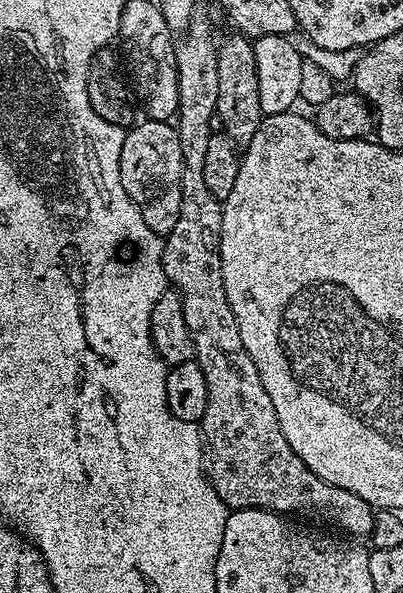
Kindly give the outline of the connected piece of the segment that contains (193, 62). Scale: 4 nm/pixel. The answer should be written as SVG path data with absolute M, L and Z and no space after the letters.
M194 17L189 30L180 36L176 44L177 80L179 81L179 105L175 116L175 126L179 133L179 150L183 152L183 173L179 177L179 221L175 221L175 229L164 236L163 257L161 264L165 270L168 286L181 294L183 301L183 318L187 321L187 329L193 342L193 359L203 369L203 377L207 379L207 409L203 413L201 434L204 446L207 448L207 474L215 493L230 509L254 507L260 511L276 511L278 515L301 519L314 519L317 523L326 523L329 527L338 527L345 537L369 537L373 534L374 508L369 506L363 497L351 493L347 489L339 489L327 481L323 481L287 445L287 437L279 429L279 421L275 417L275 405L271 405L271 397L267 397L267 389L263 389L263 381L259 377L259 369L255 369L255 361L243 349L243 337L239 337L239 325L235 321L235 313L227 301L227 293L223 283L219 283L221 272L221 208L222 200L211 197L203 178L207 141L215 133L215 116L219 101L219 69L217 68L218 44L213 43L209 36L209 23L201 17Z

